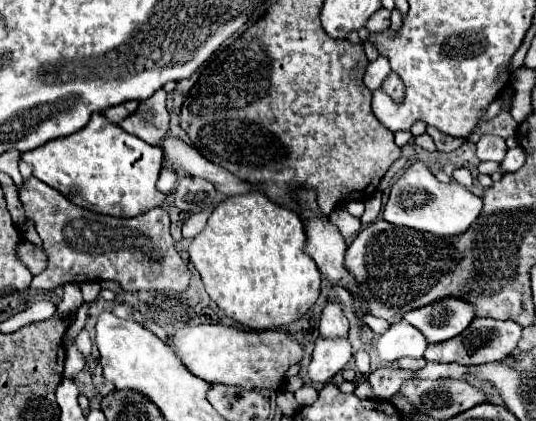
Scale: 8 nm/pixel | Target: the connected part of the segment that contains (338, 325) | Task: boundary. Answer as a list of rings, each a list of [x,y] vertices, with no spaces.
[[[338,302],[326,304],[318,330],[322,338],[346,338],[348,336],[348,320]]]

